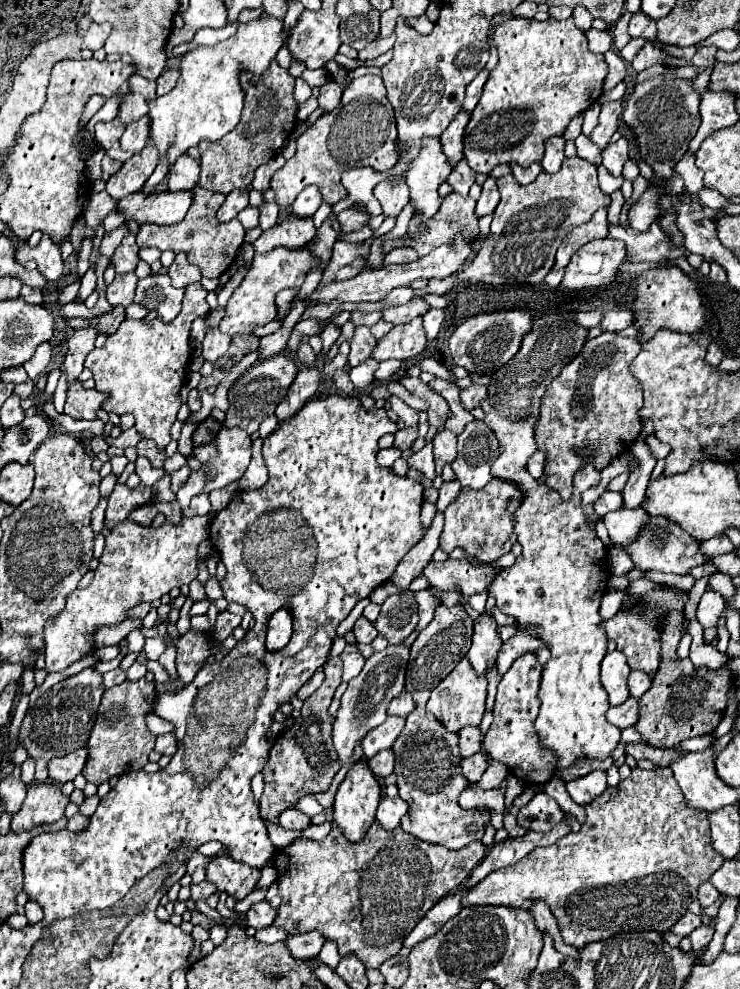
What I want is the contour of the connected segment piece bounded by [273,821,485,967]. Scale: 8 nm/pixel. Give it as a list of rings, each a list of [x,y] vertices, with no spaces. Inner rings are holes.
[[[379,821],[369,827],[359,843],[347,841],[341,829],[331,829],[323,841],[299,837],[289,847],[277,849],[273,855],[277,887],[283,899],[273,927],[285,929],[287,933],[319,931],[325,939],[337,941],[339,955],[353,953],[363,961],[365,967],[379,967],[385,959],[401,951],[403,939],[419,923],[419,919],[425,917],[425,913],[441,897],[455,891],[483,857],[485,845],[481,841],[473,841],[459,851],[451,851],[441,845],[425,843],[405,833],[401,827],[385,831]]]

